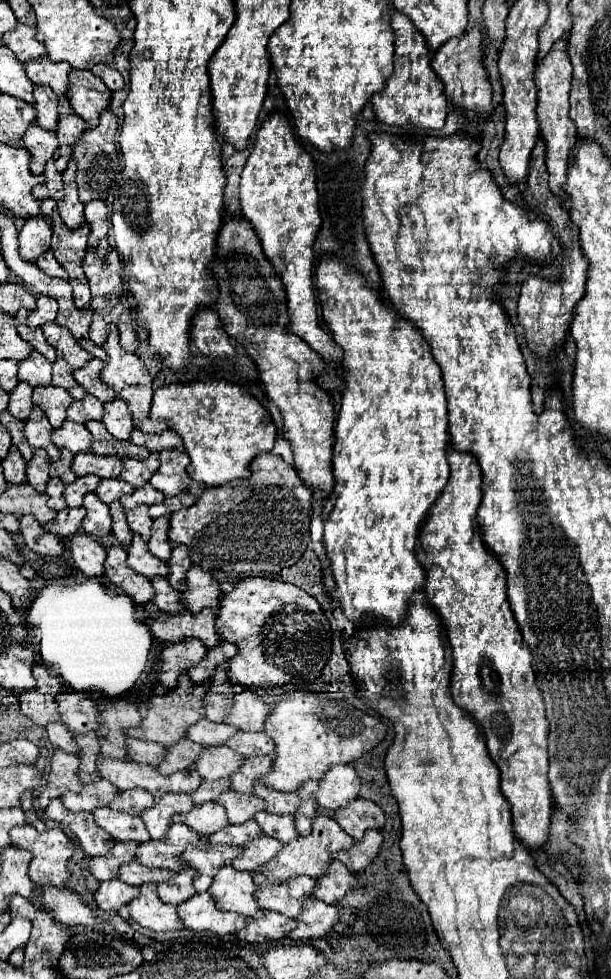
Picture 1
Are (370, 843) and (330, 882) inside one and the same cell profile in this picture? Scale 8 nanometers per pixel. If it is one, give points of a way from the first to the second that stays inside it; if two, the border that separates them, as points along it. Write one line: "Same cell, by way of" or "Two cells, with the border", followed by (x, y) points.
Two cells, with the border (334, 858), (342, 862), (342, 864), (345, 864), (348, 867), (348, 870), (351, 870), (354, 873)

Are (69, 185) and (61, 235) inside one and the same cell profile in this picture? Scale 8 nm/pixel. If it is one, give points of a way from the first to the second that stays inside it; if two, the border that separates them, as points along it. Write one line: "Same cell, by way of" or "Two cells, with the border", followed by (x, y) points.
Two cells, with the border (57, 203), (57, 209), (60, 218), (64, 221), (64, 224), (68, 226), (68, 228), (77, 228), (79, 225), (82, 225), (85, 221)

